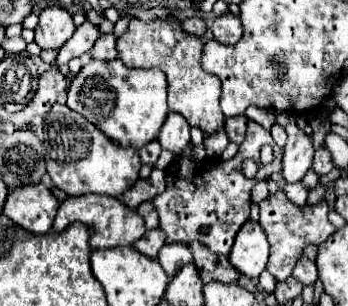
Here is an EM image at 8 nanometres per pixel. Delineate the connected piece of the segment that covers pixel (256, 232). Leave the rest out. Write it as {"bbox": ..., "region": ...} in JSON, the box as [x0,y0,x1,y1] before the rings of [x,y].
{"bbox":[228,221,268,279],"region":[[[246,221],[242,225],[228,259],[248,279],[260,277],[268,263],[268,241],[258,221]]]}

